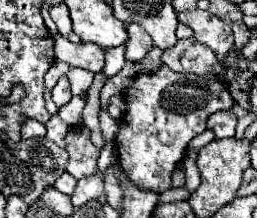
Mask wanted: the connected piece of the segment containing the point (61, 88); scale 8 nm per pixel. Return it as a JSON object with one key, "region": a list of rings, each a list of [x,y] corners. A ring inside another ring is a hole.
{"region":[[[63,75],[59,81],[57,81],[57,85],[51,89],[51,93],[53,93],[53,101],[57,103],[57,107],[61,107],[61,105],[65,105],[65,103],[69,103],[69,99],[71,99],[71,89],[69,89],[69,79]]]}

